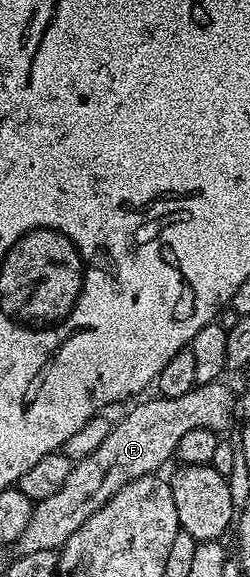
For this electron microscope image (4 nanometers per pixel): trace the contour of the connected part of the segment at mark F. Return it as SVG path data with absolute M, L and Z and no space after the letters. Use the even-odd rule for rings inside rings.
M225 382L199 383L184 397L175 399L143 398L135 402L130 412L119 423L110 428L108 437L100 444L96 453L77 460L68 473L68 481L52 497L44 497L33 504L31 519L27 528L20 533L16 547L21 554L37 551L58 551L66 544L68 537L92 517L128 481L136 481L145 475L161 472L166 462L174 459L176 445L184 433L192 429L225 432L234 415L234 395L225 387Z

